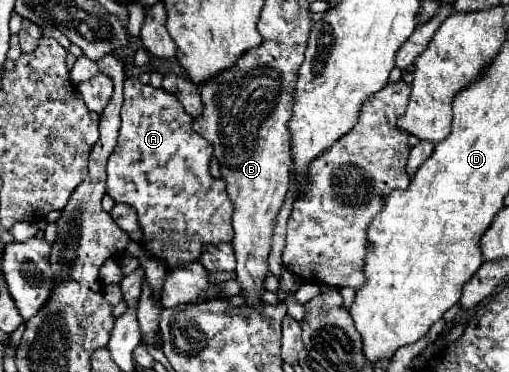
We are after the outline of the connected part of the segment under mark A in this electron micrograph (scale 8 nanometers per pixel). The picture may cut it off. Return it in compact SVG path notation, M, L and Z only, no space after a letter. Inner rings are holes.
M137 77L128 78L124 82L124 105L120 119L118 145L106 167L106 193L116 203L126 203L136 209L140 227L144 231L144 239L140 241L142 249L146 249L154 259L164 261L168 267L174 267L176 263L198 261L206 245L230 243L234 233L230 223L232 203L228 199L226 183L224 179L210 177L208 161L212 157L212 147L206 139L192 131L192 117L182 111L178 99L162 89L144 85Z

